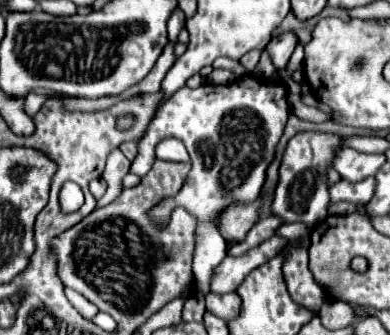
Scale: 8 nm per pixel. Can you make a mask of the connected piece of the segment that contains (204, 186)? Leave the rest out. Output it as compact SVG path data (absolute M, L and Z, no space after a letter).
M252 74L229 85L203 83L197 89L181 87L155 113L145 137L137 145L137 157L131 173L145 175L155 159L155 146L167 137L181 139L191 155L191 171L183 191L177 195L179 203L199 219L197 247L193 259L193 273L198 289L204 295L210 292L210 281L217 265L227 257L227 243L215 227L217 213L235 201L257 199L265 185L265 173L275 157L275 147L283 135L290 115L287 89L284 84L267 82Z

